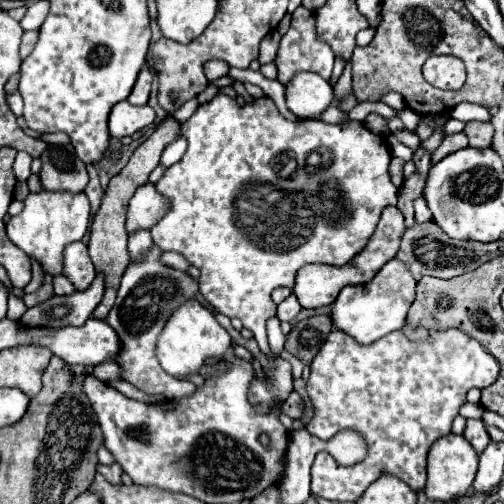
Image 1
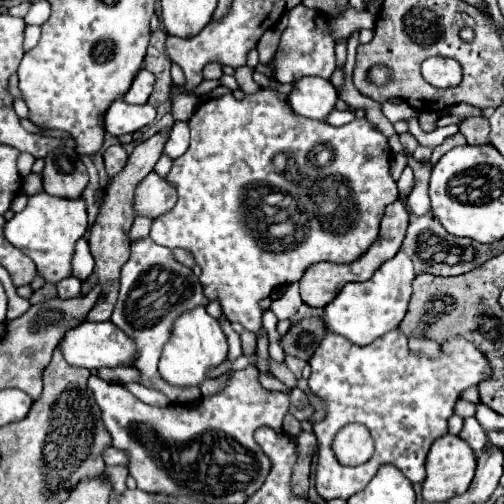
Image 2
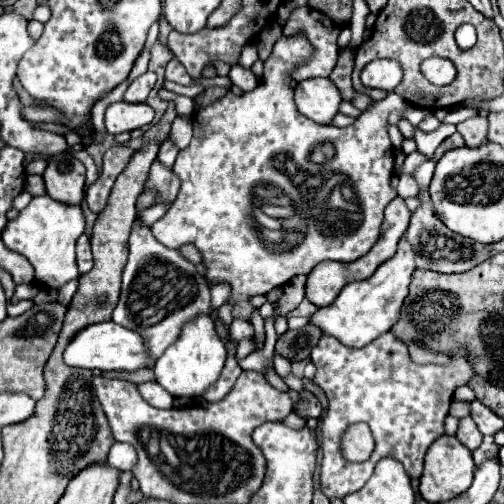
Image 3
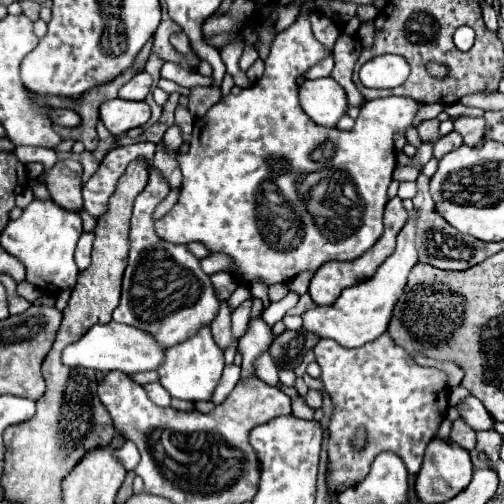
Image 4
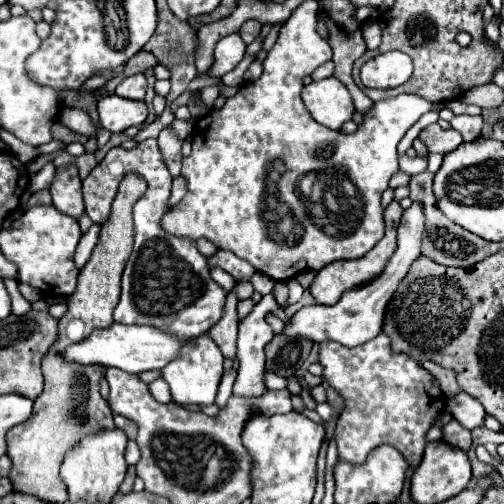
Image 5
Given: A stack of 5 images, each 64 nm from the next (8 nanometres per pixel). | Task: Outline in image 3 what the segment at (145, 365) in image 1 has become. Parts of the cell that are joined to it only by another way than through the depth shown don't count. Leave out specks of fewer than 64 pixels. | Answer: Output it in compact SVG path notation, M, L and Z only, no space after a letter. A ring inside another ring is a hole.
M134 222L132 234L130 234L130 256L122 270L120 302L116 304L116 308L112 312L112 320L116 324L140 334L148 356L152 360L158 360L162 356L162 352L168 348L168 344L172 344L176 340L182 324L188 322L196 314L210 314L210 288L206 286L204 276L198 274L196 266L190 264L180 252L158 244L158 240L152 236L150 228L142 226L140 222Z

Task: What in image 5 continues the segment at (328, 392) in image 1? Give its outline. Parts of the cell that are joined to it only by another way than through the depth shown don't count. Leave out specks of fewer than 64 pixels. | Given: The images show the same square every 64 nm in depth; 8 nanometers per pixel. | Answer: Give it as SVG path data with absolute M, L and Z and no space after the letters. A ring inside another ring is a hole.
M384 332L356 348L322 342L320 364L324 368L324 380L344 400L344 410L336 418L334 428L338 460L364 464L374 448L392 444L406 458L410 468L416 468L424 454L426 432L446 406L436 378L418 366L414 358L396 354Z

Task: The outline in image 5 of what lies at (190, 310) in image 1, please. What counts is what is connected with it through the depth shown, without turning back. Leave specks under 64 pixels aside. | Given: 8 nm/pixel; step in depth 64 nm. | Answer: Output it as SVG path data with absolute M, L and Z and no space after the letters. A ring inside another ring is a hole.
M200 334L192 342L184 344L178 356L162 368L162 378L170 386L172 400L180 404L214 404L216 390L222 378L222 362L224 356L208 334Z

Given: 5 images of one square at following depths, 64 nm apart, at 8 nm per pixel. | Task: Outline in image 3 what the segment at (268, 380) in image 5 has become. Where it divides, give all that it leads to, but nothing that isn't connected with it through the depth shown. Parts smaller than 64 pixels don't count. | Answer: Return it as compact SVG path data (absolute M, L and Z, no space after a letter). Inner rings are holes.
M274 320L266 322L266 340L261 351L254 351L243 360L239 361L242 370L254 370L264 374L268 368L266 365L273 365L273 353L275 350L278 334L274 330Z

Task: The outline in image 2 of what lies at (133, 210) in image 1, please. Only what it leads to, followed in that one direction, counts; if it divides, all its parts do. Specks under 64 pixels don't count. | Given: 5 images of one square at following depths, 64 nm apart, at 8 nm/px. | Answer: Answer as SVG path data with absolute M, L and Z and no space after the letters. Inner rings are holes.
M150 172L136 188L132 208L134 216L146 216L156 220L158 216L172 210L174 204L176 204L176 190L168 186L166 178L160 178L158 174Z

